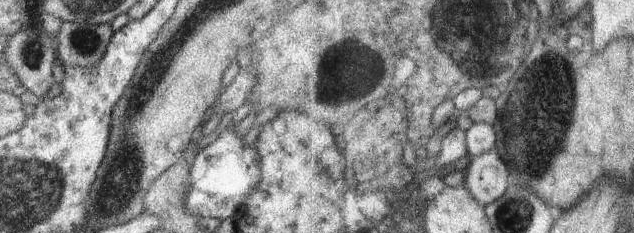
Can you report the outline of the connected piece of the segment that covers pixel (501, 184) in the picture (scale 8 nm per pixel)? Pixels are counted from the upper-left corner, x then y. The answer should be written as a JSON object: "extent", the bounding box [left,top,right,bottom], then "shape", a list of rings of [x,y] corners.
{"extent":[465,149,512,208],"shape":[[[495,149],[475,158],[466,170],[465,184],[486,208],[502,199],[509,190],[512,179],[507,164]]]}

